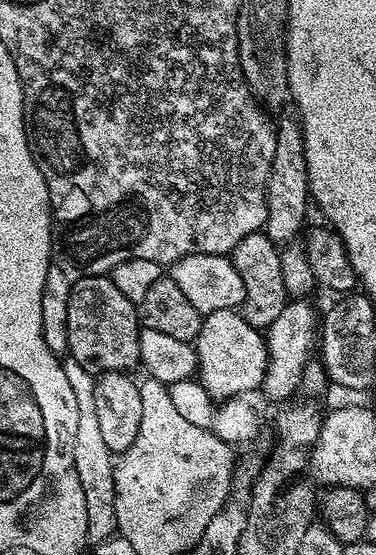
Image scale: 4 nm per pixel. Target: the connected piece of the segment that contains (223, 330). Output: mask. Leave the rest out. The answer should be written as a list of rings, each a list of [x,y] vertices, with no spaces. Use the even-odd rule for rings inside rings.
[[[239,310],[203,316],[194,346],[199,367],[198,382],[213,399],[239,399],[251,396],[251,391],[261,390],[268,364],[268,344],[265,336],[251,327]]]

